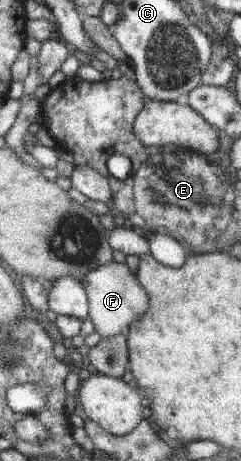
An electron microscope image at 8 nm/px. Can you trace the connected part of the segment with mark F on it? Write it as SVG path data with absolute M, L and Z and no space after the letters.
M125 262L100 264L87 271L81 282L87 299L87 316L100 338L125 331L127 325L146 309L148 296L136 281L135 272Z

